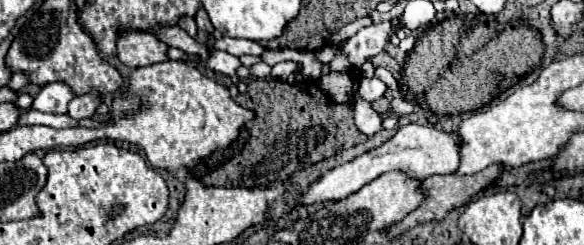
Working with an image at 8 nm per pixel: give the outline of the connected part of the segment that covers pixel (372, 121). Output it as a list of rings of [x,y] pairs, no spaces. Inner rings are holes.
[[[352,99],[350,105],[352,105],[352,113],[354,113],[354,121],[356,121],[358,131],[366,133],[368,137],[374,135],[376,131],[380,131],[382,117],[372,109],[372,105],[368,101],[364,101],[364,99]]]

